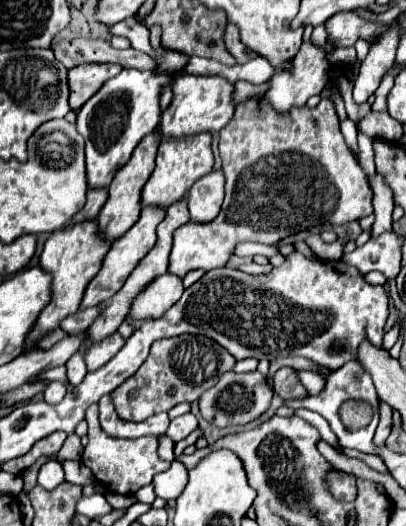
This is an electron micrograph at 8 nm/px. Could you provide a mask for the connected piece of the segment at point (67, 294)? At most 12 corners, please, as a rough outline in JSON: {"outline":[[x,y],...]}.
{"outline":[[98,220],[52,232],[40,256],[52,302],[26,350],[80,308],[112,242]]}

